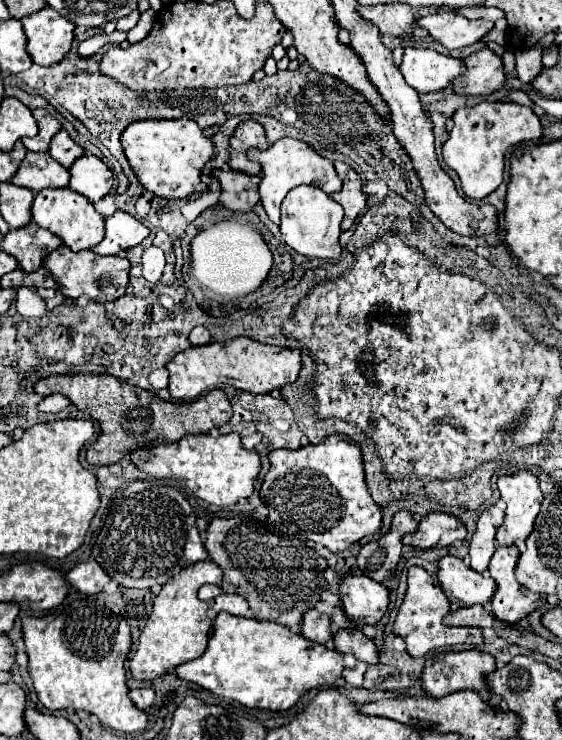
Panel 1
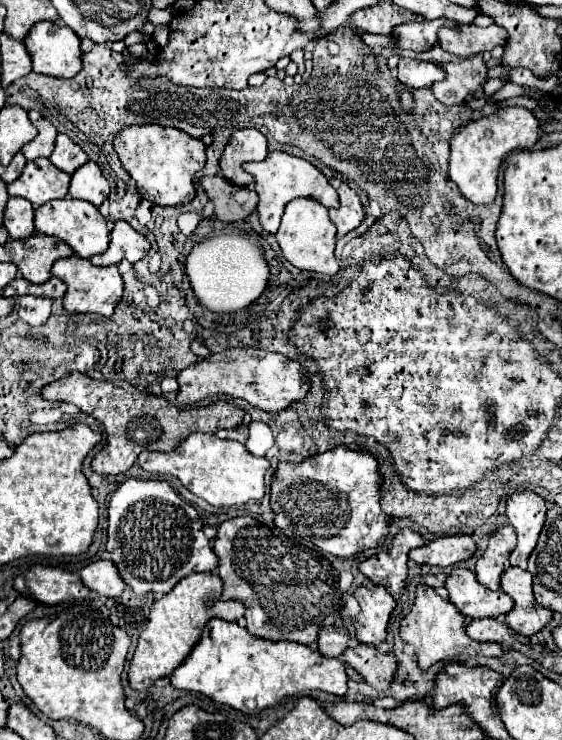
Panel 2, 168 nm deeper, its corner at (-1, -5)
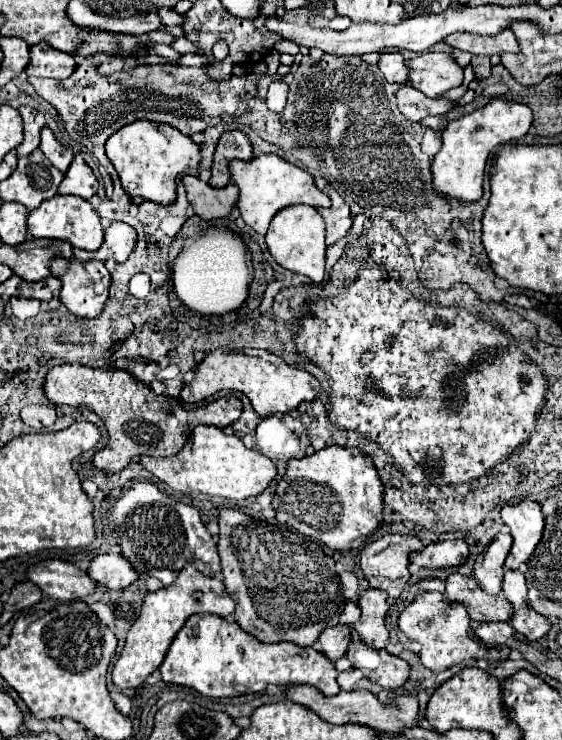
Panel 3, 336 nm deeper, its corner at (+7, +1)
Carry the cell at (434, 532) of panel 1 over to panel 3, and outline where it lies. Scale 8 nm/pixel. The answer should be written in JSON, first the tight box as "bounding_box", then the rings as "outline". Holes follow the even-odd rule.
{"bounding_box":[410,540,468,568],"outline":[[[446,540],[426,546],[422,552],[412,552],[410,562],[420,568],[450,568],[460,566],[468,558],[468,546],[464,540]]]}

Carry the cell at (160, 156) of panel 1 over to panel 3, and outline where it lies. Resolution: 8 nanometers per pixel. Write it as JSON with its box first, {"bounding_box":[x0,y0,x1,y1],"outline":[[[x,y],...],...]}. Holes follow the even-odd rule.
{"bounding_box":[106,120,200,204],"outline":[[[138,120],[126,124],[108,138],[106,156],[114,164],[128,196],[138,196],[156,204],[172,204],[176,200],[176,176],[186,168],[196,168],[200,164],[200,146],[176,128]]]}

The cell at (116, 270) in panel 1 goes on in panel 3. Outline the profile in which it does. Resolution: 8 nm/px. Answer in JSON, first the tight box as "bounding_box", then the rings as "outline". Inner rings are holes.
{"bounding_box":[50,258,110,318],"outline":[[[54,258],[50,272],[62,282],[60,302],[76,316],[96,318],[108,300],[110,272],[102,262]]]}

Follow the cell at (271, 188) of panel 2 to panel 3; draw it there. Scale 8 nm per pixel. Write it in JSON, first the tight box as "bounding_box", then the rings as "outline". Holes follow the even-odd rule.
{"bounding_box":[230,154,330,234],"outline":[[[262,154],[248,162],[242,162],[242,160],[230,162],[230,178],[238,186],[240,216],[258,234],[266,234],[274,214],[286,206],[306,204],[312,208],[318,208],[318,206],[330,208],[330,198],[324,192],[318,192],[318,188],[314,188],[314,178],[308,172],[296,168],[294,164],[284,162],[282,158],[274,154]]]}

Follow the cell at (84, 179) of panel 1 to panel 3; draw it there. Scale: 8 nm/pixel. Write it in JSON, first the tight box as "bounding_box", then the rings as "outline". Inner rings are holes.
{"bounding_box":[58,156,98,200],"outline":[[[74,156],[64,180],[58,186],[58,194],[74,194],[84,200],[90,200],[98,190],[98,180],[92,174],[90,166],[82,160],[82,156]]]}

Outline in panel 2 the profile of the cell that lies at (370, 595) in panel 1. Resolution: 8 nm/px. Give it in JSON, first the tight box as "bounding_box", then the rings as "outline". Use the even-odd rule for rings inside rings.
{"bounding_box":[352,582,396,646],"outline":[[[364,582],[354,590],[354,598],[360,604],[358,616],[352,618],[356,638],[364,644],[378,646],[386,638],[386,626],[396,600],[378,584]]]}

